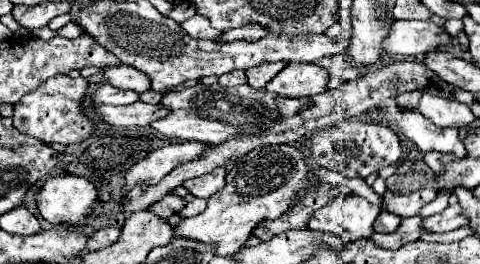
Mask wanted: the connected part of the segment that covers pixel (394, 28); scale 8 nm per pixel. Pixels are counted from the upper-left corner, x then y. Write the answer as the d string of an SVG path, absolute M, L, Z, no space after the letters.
M396 19L382 41L382 49L388 57L406 59L426 53L428 49L450 47L452 43L454 39L430 21Z

